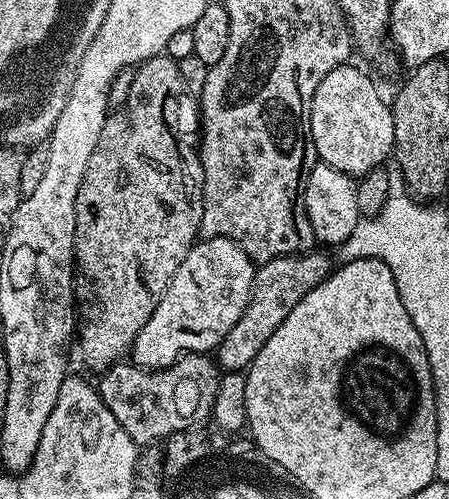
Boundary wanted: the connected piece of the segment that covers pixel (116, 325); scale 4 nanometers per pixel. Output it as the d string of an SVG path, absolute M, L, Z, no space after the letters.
M165 53L154 55L141 64L133 72L133 75L134 80L131 81L130 88L126 91L126 104L118 112L115 110L106 116L102 136L92 153L92 161L88 161L84 181L80 185L80 193L76 197L76 233L74 234L76 339L82 342L83 361L95 373L104 372L114 364L123 362L133 352L134 342L140 333L140 329L144 329L148 317L152 317L156 305L160 305L164 293L170 288L170 282L176 273L176 269L180 269L184 257L188 257L188 253L194 248L194 244L199 242L202 229L202 156L196 146L195 132L193 135L192 132L186 131L190 127L190 123L186 118L190 115L189 107L192 103L192 96L190 96L184 85L184 77L180 77L178 60L171 59Z

